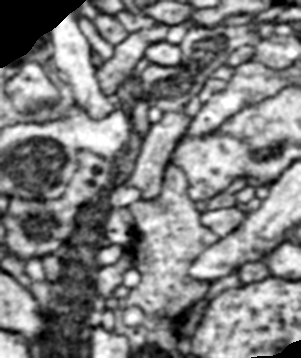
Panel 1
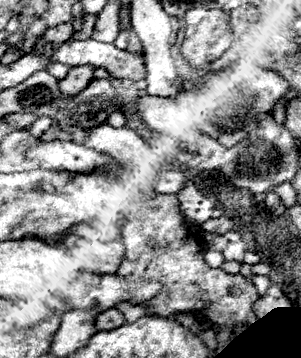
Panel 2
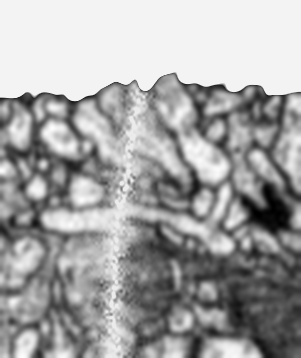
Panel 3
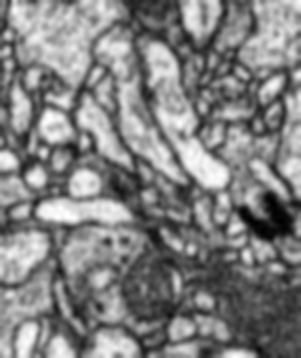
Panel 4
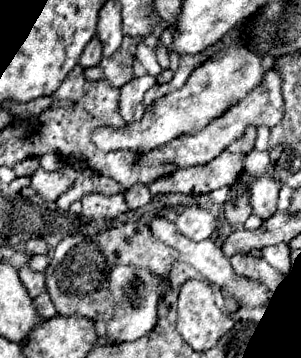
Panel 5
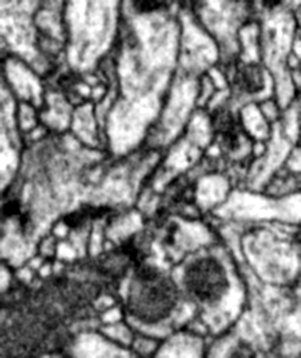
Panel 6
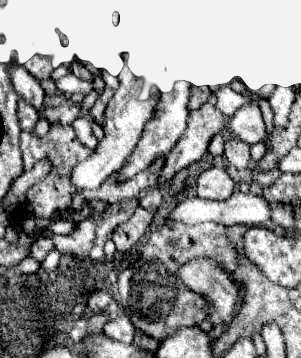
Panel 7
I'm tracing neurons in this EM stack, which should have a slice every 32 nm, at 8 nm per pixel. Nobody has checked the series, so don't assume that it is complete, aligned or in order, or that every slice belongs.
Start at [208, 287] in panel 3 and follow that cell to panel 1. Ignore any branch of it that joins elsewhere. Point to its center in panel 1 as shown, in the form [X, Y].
[50, 263]

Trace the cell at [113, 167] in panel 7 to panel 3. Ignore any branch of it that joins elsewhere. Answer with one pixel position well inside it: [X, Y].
[212, 165]

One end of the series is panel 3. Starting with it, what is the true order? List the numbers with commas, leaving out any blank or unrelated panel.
3, 4, 7, 5, 6, 2, 1

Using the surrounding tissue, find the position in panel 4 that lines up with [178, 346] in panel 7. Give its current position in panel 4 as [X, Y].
[122, 346]

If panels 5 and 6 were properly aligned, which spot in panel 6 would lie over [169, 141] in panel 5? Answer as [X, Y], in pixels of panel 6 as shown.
[142, 137]

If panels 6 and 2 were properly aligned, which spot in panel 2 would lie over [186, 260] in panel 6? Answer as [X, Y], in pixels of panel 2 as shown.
[213, 131]

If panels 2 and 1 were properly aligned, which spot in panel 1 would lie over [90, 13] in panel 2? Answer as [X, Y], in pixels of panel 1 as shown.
[115, 10]

